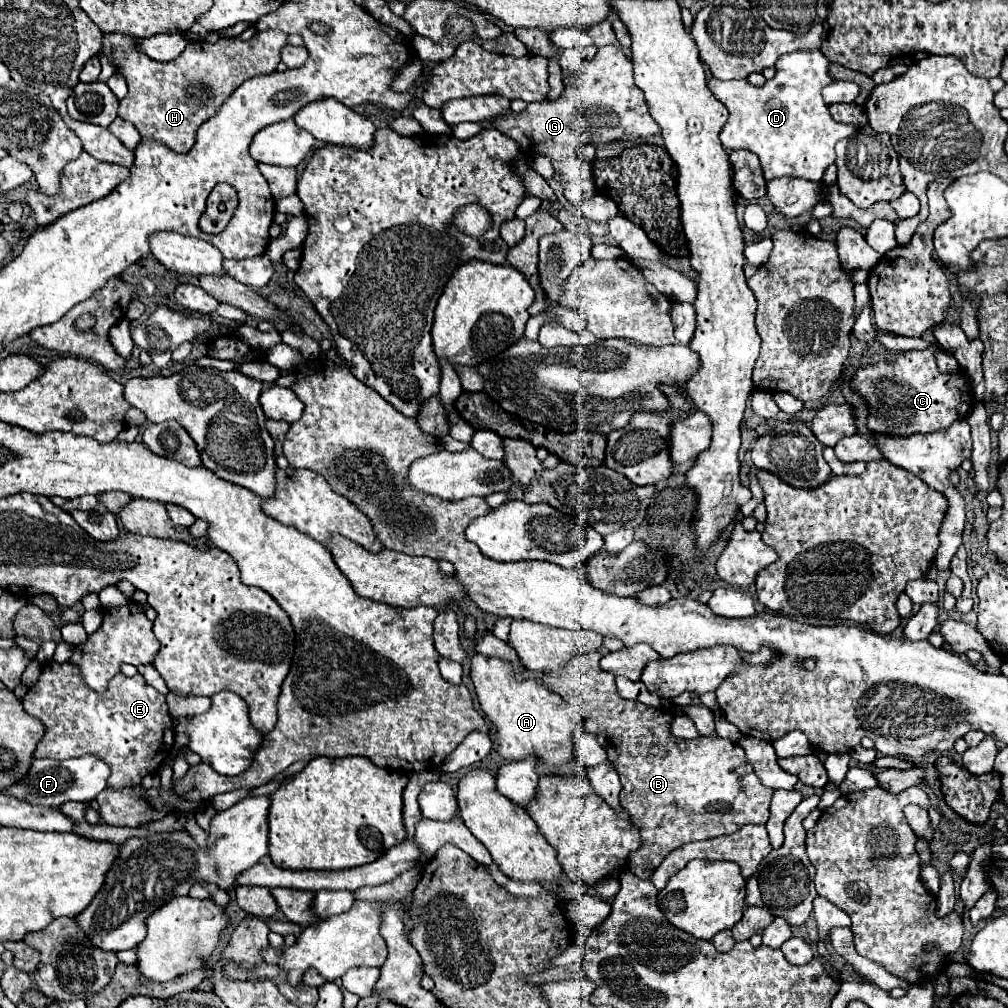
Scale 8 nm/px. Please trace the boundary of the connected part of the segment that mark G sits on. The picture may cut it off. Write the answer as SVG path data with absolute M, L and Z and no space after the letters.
M619 43L613 45L605 45L599 47L593 61L583 67L575 75L571 75L571 85L567 85L561 93L561 97L557 101L541 101L541 103L529 103L527 109L523 113L507 113L503 117L497 117L493 121L493 127L497 131L501 131L503 135L515 139L525 157L531 157L535 153L547 155L551 161L555 159L565 159L569 155L577 155L577 149L585 143L591 145L599 145L599 143L607 143L607 141L615 141L615 139L641 139L641 137L649 137L653 133L659 133L659 125L655 123L655 119L649 113L645 95L639 91L639 87L633 81L633 63L627 51L623 51L623 47Z

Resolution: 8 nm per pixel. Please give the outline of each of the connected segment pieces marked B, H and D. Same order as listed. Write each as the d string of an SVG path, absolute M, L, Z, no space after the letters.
M485 635L483 639L477 639L475 651L503 659L513 665L513 673L517 679L533 679L555 691L571 711L579 711L579 717L583 719L587 731L597 737L599 745L607 751L609 761L615 765L619 779L621 779L621 805L627 809L631 817L631 825L639 829L641 835L641 847L633 851L627 859L627 869L637 875L639 879L649 879L655 867L677 847L691 843L691 841L705 841L719 835L729 835L741 829L747 823L767 823L769 819L769 801L773 791L765 787L753 773L753 767L747 763L743 749L737 743L731 743L727 739L711 739L711 737L697 737L697 739L679 739L671 735L671 715L665 709L655 709L649 705L643 705L639 701L623 699L617 693L615 677L609 675L599 667L601 653L581 653L571 659L567 667L563 667L561 673L551 671L527 671L517 651L507 645L505 641L497 639L495 635Z
M259 31L249 41L193 41L177 59L159 63L139 53L133 45L135 39L123 33L107 33L103 37L101 53L115 63L129 85L127 97L119 101L119 117L133 123L141 137L161 141L177 153L187 153L193 147L199 125L211 119L243 81L273 73L281 61L281 49L287 45L287 33Z
M795 51L783 55L775 67L777 67L777 75L769 79L763 87L755 87L743 79L733 79L733 81L721 81L715 77L709 79L709 89L729 111L727 123L721 131L721 139L725 139L727 151L733 149L753 151L761 161L765 179L791 175L791 177L819 181L823 177L823 171L835 161L835 149L833 149L835 143L855 133L855 125L833 121L833 117L829 115L829 107L821 95L823 87L835 81L831 77L831 61L821 51Z

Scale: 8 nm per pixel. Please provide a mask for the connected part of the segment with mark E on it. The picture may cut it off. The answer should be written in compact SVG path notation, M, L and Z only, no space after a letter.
M53 661L43 667L37 685L23 697L23 709L45 725L45 735L33 753L35 759L95 755L111 767L109 789L139 787L143 777L163 763L175 743L165 695L153 689L139 673L135 677L119 673L109 681L105 693L95 693L83 683L73 663L59 665Z

